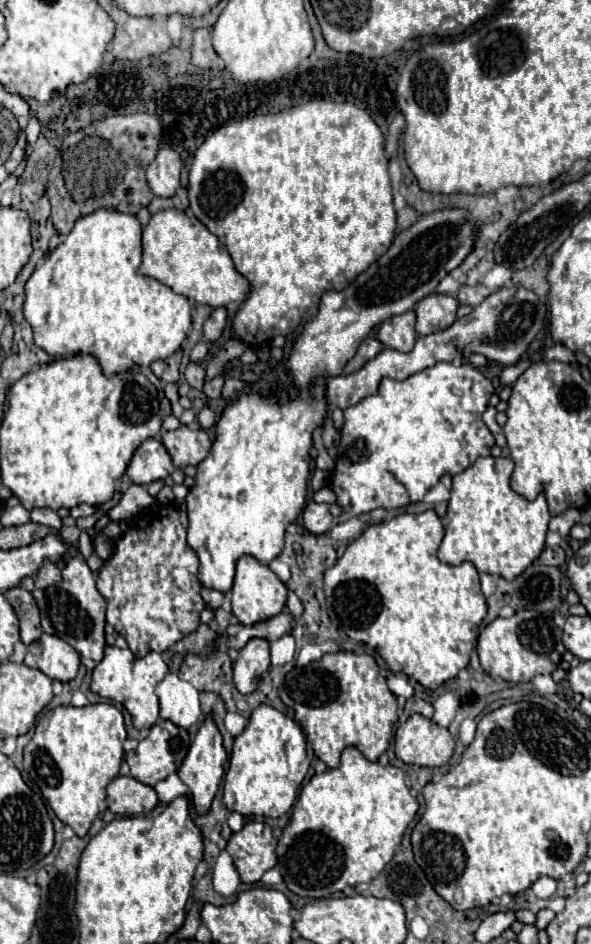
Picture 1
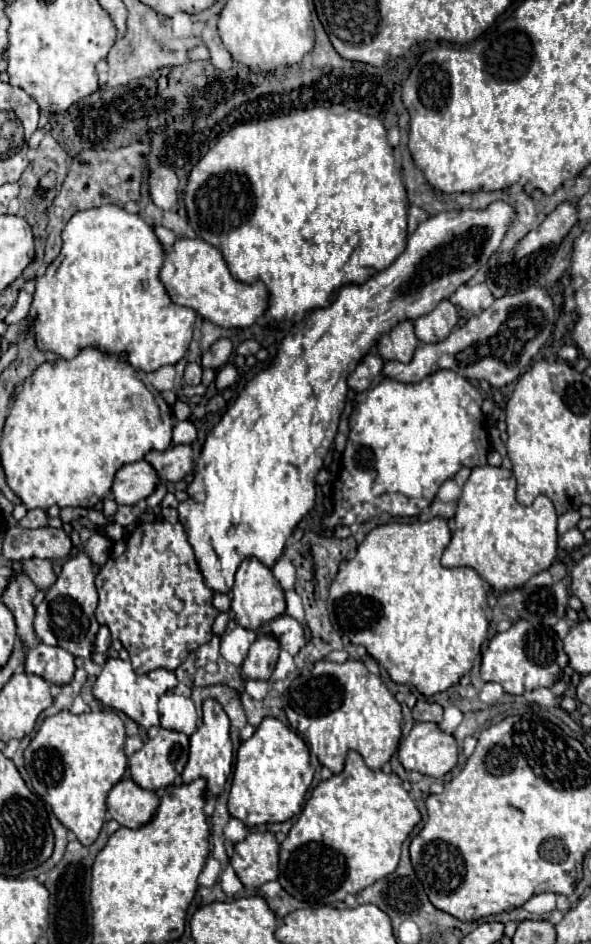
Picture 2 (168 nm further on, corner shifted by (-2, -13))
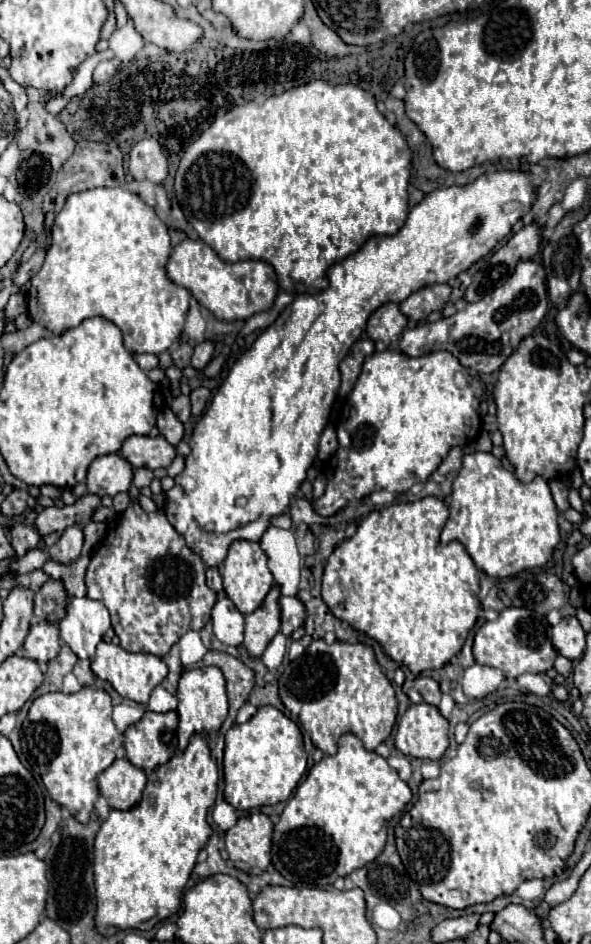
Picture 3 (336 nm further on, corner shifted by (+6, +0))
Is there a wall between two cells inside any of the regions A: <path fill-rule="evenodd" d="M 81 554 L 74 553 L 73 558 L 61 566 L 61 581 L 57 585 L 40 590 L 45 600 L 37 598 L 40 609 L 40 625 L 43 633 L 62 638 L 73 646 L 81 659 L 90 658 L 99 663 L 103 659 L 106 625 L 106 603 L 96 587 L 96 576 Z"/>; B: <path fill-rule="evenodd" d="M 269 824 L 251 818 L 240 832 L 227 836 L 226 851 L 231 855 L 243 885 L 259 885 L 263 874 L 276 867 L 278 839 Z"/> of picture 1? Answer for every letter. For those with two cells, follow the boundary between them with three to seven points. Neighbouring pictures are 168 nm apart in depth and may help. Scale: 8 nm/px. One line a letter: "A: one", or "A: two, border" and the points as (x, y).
A: one
B: one

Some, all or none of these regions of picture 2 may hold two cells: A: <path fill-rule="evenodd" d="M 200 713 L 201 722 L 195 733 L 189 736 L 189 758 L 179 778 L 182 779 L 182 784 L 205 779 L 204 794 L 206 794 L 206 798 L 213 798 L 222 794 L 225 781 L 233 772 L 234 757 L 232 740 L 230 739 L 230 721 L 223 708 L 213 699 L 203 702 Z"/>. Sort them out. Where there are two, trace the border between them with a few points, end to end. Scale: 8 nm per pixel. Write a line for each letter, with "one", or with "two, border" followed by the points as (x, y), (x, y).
A: one

